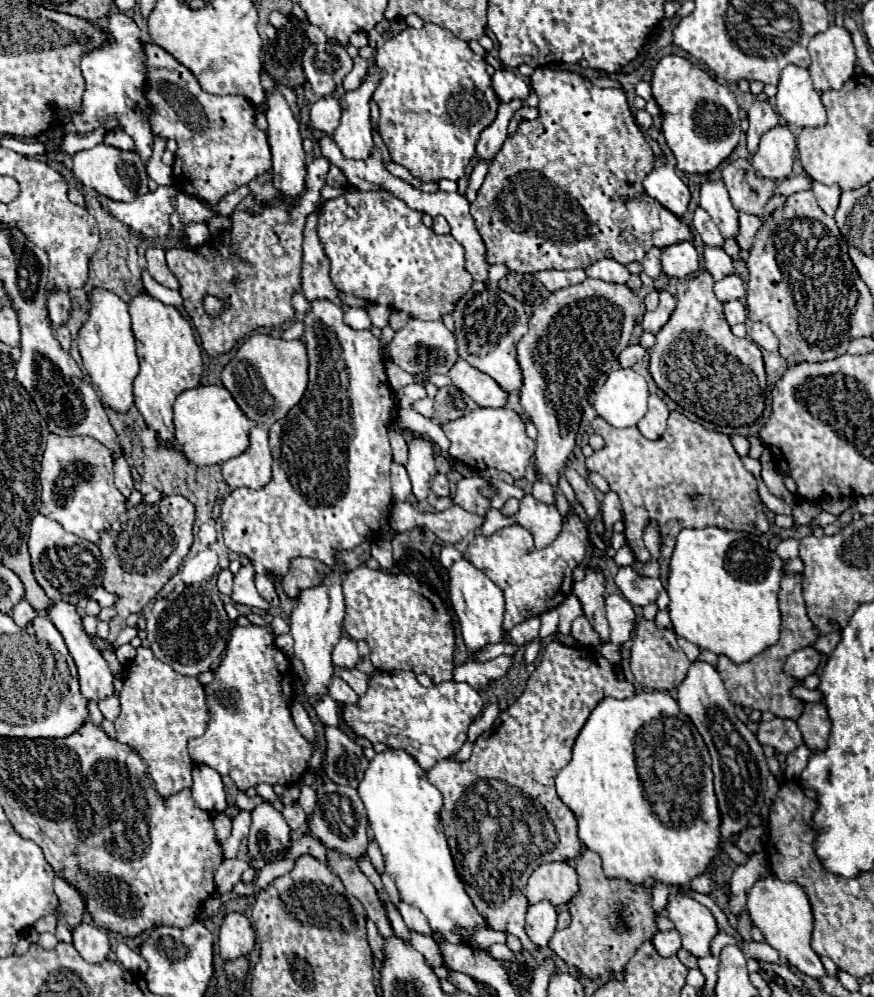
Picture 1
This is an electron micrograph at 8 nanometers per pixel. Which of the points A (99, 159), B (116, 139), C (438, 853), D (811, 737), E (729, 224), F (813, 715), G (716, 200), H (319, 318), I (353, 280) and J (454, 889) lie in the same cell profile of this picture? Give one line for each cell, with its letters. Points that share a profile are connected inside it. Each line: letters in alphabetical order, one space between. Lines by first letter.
A
B
C J
D F
E G
H
I

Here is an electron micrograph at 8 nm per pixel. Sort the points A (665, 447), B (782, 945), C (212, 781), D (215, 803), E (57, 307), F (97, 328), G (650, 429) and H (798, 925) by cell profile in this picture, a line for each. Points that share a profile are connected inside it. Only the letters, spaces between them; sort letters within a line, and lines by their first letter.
A
B H
C D
E
F
G

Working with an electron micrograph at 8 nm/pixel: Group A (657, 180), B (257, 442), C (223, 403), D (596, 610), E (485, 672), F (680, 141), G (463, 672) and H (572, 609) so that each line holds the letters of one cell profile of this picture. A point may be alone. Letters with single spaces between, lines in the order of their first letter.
A
B
C
D
E G
F
H

